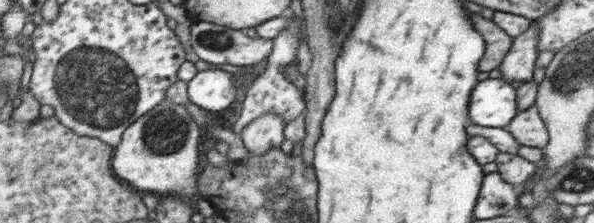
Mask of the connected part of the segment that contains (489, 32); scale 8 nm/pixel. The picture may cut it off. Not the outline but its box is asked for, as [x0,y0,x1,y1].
[470,16,513,75]

